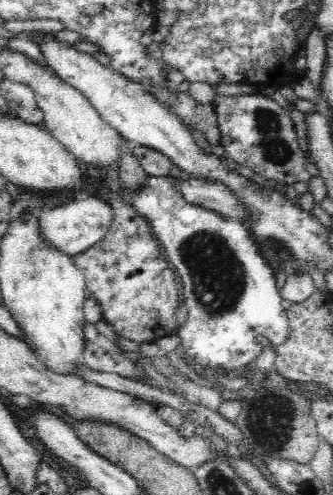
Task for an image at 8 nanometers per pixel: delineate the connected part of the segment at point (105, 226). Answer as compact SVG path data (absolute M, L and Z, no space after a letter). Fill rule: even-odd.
M89 196L83 200L68 202L60 207L43 208L36 213L39 226L41 226L39 229L41 238L53 248L57 248L72 258L100 242L113 223L113 208L110 208L103 197Z

